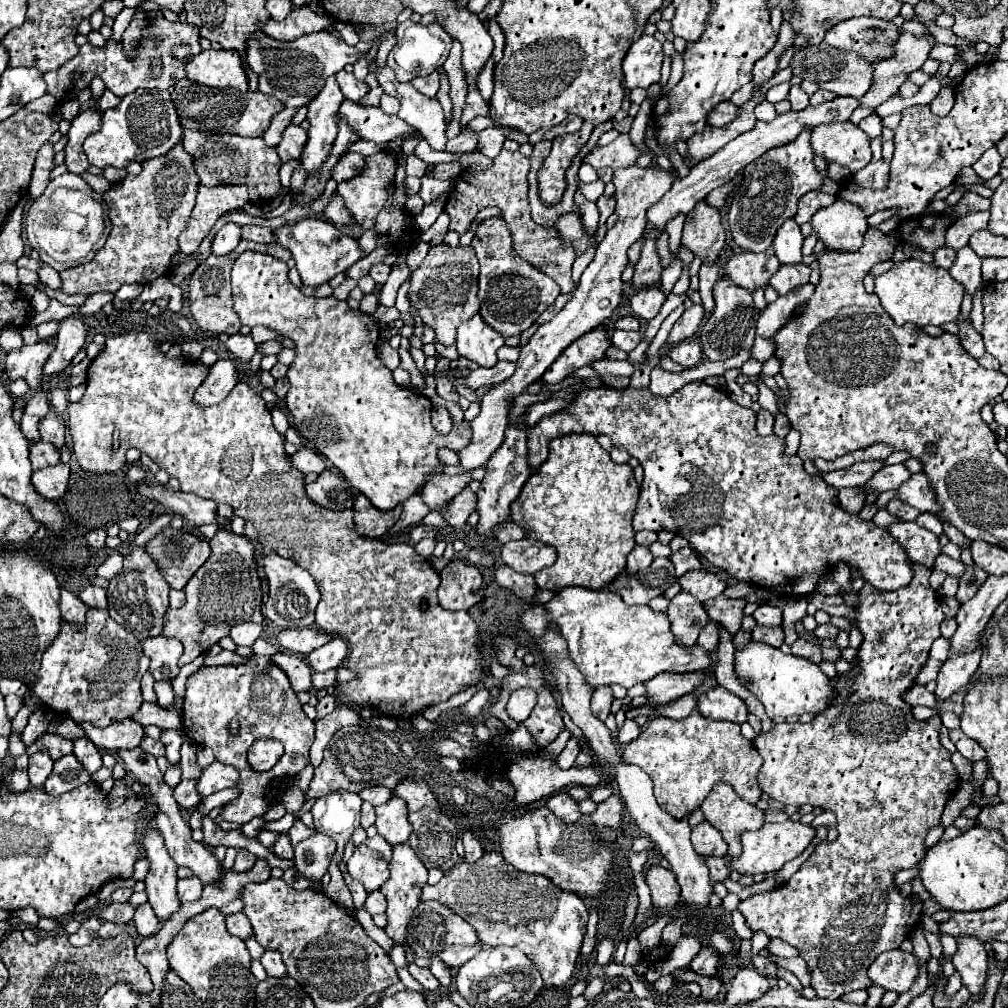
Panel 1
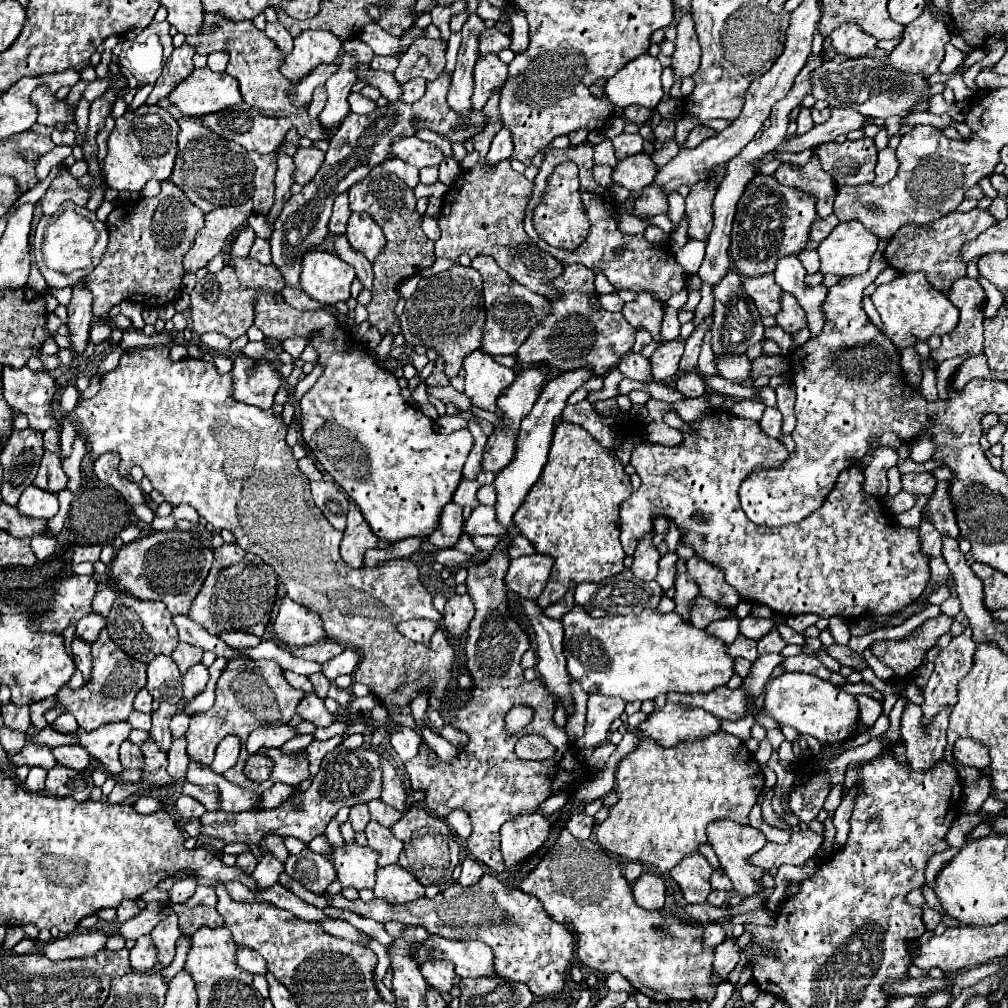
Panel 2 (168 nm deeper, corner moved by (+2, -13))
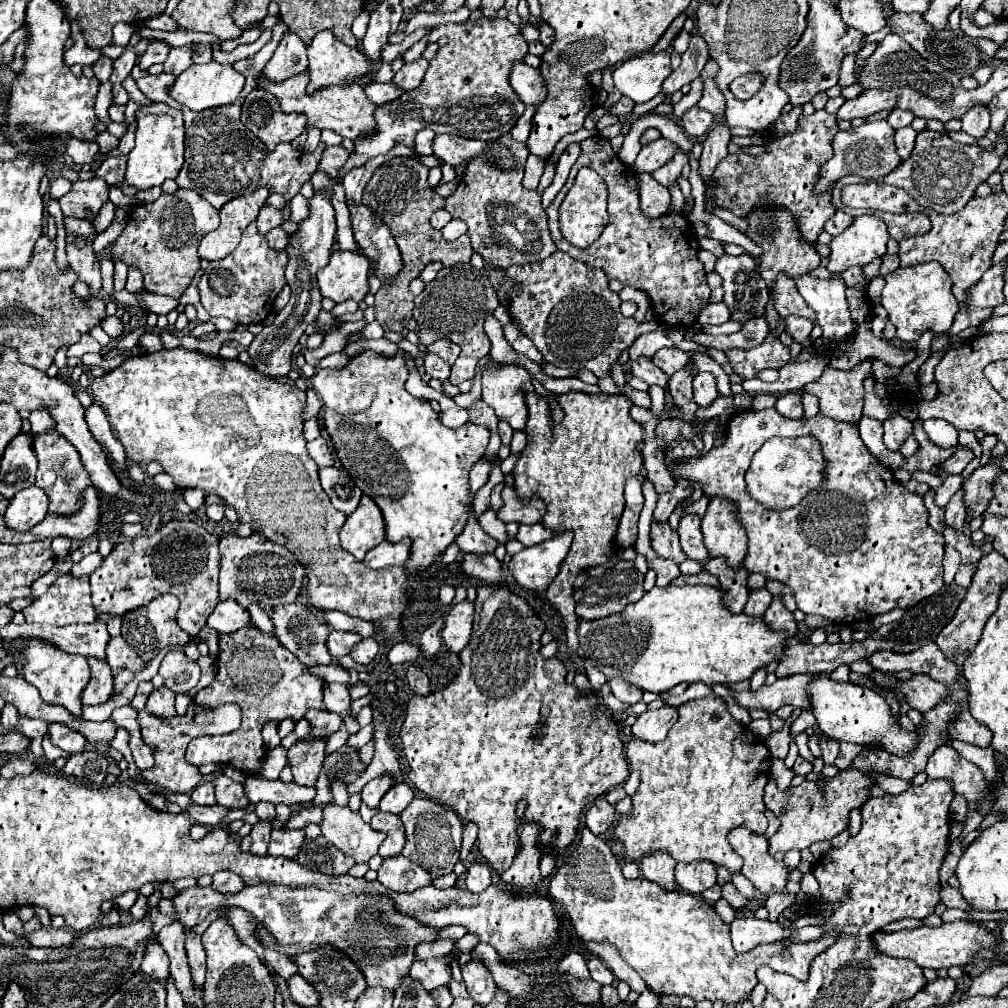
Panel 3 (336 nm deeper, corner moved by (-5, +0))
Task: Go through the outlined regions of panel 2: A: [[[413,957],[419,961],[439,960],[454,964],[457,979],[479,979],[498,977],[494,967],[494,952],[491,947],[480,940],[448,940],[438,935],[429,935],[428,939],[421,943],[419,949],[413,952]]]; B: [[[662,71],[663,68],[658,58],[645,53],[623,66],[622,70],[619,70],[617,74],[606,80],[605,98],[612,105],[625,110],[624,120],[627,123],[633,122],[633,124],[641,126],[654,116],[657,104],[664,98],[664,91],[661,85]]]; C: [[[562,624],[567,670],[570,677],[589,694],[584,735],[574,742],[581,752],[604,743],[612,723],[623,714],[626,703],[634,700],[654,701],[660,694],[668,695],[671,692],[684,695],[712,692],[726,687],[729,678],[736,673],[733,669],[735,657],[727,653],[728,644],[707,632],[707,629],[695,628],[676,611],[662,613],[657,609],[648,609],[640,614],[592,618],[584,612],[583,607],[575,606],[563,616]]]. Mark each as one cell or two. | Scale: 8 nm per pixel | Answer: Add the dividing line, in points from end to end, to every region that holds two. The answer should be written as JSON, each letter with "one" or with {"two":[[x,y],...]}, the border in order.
{"A":"one","B":{"two":[[624,109],[628,105],[637,104],[654,110]]},"C":{"two":[[589,695],[595,692],[603,693],[605,695],[617,696],[626,702]]}}

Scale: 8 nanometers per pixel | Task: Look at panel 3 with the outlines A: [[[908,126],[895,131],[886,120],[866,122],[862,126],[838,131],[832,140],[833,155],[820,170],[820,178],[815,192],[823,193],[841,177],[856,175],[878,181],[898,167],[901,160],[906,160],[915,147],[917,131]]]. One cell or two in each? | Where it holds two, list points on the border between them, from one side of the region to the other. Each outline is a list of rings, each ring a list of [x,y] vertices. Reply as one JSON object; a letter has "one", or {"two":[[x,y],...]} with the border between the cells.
{"A":{"two":[[895,131],[893,137],[895,150],[901,159]]}}

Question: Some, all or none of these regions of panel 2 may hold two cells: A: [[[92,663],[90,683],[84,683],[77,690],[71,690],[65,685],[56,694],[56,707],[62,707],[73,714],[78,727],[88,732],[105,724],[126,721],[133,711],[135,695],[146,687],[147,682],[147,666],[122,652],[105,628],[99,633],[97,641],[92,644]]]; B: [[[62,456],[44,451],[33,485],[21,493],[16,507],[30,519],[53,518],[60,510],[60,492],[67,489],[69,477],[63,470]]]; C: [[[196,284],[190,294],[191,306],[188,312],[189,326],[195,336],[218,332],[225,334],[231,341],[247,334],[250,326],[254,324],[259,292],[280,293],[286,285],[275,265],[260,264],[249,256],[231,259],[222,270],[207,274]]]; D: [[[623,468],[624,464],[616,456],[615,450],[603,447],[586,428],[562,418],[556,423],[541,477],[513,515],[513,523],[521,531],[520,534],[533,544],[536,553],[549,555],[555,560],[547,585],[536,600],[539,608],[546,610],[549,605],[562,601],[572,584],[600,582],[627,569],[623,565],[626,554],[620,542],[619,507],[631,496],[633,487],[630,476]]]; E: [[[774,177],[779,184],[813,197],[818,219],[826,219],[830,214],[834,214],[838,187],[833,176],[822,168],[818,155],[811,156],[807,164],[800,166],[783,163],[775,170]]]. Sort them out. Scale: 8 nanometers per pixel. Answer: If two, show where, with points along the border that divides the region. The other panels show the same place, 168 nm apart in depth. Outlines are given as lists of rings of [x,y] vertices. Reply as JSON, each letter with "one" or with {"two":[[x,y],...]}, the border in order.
{"A":"one","B":{"two":[[33,485],[46,490],[58,496]]},"C":"one","D":"one","E":"one"}

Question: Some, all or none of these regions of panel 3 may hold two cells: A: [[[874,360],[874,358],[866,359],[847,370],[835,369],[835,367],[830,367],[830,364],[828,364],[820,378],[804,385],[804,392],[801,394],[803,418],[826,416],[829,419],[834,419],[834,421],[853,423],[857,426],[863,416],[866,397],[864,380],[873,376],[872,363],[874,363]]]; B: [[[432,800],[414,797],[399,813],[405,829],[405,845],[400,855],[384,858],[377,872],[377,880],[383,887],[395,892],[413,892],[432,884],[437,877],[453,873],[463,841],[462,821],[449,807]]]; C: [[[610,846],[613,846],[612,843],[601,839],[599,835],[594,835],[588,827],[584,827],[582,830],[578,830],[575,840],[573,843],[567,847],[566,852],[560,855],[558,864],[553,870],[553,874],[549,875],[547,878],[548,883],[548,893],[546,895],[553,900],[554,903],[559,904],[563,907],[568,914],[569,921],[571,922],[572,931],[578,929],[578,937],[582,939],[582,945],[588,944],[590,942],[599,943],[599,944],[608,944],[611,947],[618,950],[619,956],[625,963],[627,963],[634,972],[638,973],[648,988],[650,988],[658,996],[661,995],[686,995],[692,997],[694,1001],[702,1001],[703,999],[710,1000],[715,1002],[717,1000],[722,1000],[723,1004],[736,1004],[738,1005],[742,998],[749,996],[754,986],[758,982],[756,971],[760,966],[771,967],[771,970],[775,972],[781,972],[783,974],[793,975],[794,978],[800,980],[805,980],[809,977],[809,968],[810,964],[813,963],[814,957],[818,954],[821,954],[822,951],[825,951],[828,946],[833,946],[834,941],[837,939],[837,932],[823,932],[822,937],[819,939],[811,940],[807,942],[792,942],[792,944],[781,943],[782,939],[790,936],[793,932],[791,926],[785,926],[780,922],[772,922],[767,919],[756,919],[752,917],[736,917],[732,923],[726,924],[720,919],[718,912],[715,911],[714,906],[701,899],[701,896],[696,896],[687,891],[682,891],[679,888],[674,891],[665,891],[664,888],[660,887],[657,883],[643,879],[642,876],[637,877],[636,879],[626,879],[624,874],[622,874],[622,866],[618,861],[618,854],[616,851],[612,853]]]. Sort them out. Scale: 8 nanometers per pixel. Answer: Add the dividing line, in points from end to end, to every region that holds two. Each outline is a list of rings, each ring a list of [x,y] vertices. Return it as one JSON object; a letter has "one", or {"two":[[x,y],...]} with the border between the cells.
{"A":{"two":[[803,393],[808,392],[817,399],[819,404],[817,415]]},"B":{"two":[[401,854],[419,864],[433,878]]},"C":{"two":[[729,924],[731,945],[737,952],[750,950],[762,943],[780,942]]}}

